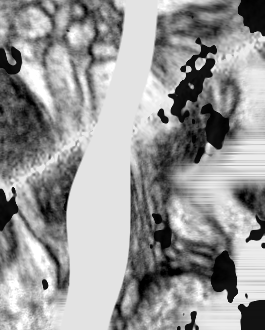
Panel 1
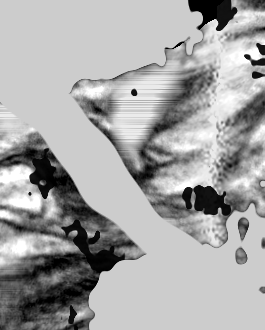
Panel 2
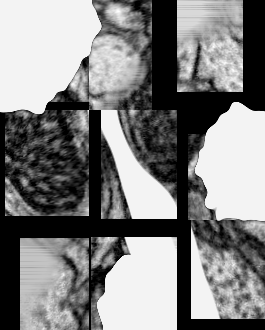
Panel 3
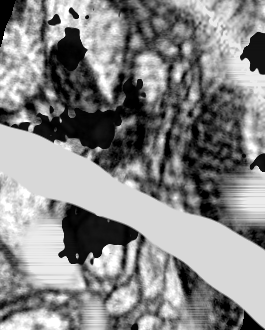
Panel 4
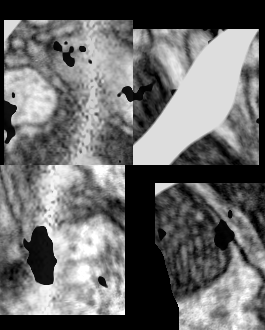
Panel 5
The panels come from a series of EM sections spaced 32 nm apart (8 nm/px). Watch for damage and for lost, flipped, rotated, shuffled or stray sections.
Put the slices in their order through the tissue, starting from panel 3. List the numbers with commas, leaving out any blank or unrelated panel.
3, 5, 1, 2, 4

